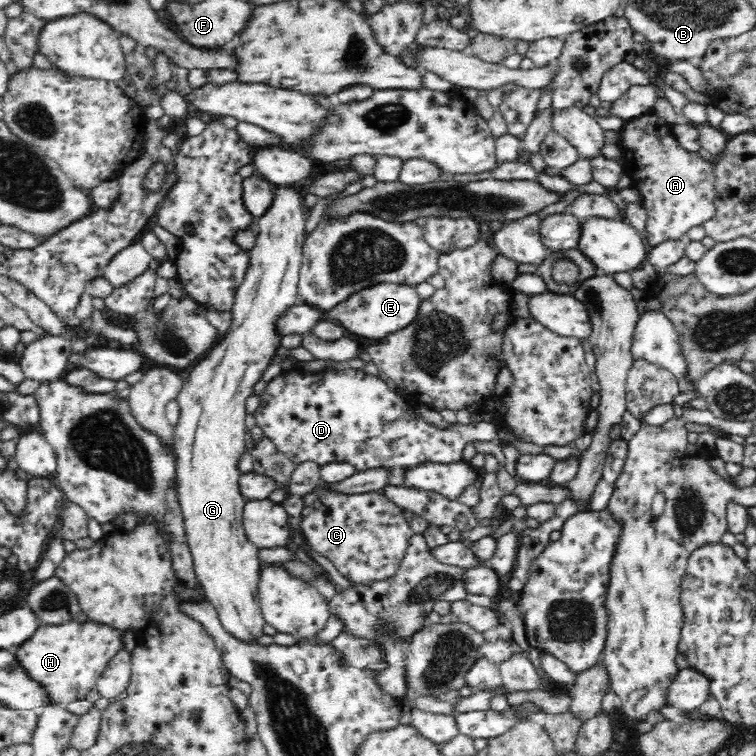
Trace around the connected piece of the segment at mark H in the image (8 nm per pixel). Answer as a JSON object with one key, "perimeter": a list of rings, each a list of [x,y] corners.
{"perimeter":[[[92,621],[42,624],[26,642],[14,648],[13,652],[18,666],[26,676],[42,688],[46,704],[68,704],[75,700],[84,700],[86,694],[94,690],[103,667],[118,650],[123,649],[123,633]]]}

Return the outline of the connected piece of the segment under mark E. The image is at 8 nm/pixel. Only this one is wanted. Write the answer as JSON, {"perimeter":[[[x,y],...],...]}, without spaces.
{"perimeter":[[[383,282],[351,294],[332,310],[326,311],[326,318],[338,320],[349,336],[356,334],[362,338],[378,340],[405,329],[411,322],[414,322],[418,316],[421,302],[415,287]]]}

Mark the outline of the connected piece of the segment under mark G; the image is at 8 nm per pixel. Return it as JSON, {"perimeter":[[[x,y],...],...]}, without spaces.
{"perimeter":[[[309,181],[304,183],[298,182],[298,184],[288,184],[288,186],[276,185],[274,186],[274,194],[271,199],[270,206],[266,208],[266,212],[263,212],[262,216],[256,218],[255,228],[257,229],[256,238],[254,240],[254,246],[249,250],[250,255],[250,268],[249,272],[246,273],[245,279],[242,281],[242,284],[237,288],[237,293],[235,294],[235,301],[233,309],[231,310],[232,319],[231,327],[222,335],[215,343],[215,345],[209,350],[209,352],[204,356],[196,366],[194,366],[188,373],[186,373],[181,392],[178,393],[177,401],[180,405],[180,418],[178,424],[174,427],[174,438],[176,438],[176,450],[174,452],[175,460],[175,472],[176,478],[178,480],[178,490],[177,490],[177,500],[180,504],[180,510],[183,517],[183,526],[185,529],[185,541],[192,553],[192,560],[194,563],[194,570],[196,578],[200,584],[200,587],[204,590],[205,598],[210,601],[212,607],[219,614],[219,619],[223,629],[229,634],[249,642],[256,642],[256,640],[261,637],[263,633],[263,627],[266,622],[262,618],[262,611],[259,606],[259,593],[258,585],[259,578],[261,575],[261,564],[262,561],[258,558],[259,548],[248,541],[246,537],[244,528],[243,528],[243,519],[242,519],[242,508],[246,500],[242,497],[242,494],[239,490],[239,479],[242,474],[237,467],[239,463],[240,456],[242,456],[246,451],[245,438],[248,436],[246,434],[247,429],[244,425],[244,418],[247,415],[246,412],[246,399],[253,394],[253,387],[261,380],[262,374],[267,370],[267,367],[271,366],[272,358],[275,356],[277,349],[280,347],[279,340],[280,335],[276,335],[276,329],[274,329],[274,322],[276,318],[290,306],[298,305],[298,293],[297,293],[297,284],[299,280],[299,271],[301,265],[301,253],[304,246],[305,240],[307,239],[306,231],[306,220],[308,217],[308,208],[303,202],[303,198],[306,194],[306,188]]]}

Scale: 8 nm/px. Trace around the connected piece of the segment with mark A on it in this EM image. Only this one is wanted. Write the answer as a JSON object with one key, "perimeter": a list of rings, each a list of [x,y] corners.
{"perimeter":[[[650,111],[634,120],[626,121],[619,130],[619,147],[625,162],[623,172],[632,180],[632,186],[638,189],[643,197],[643,206],[647,212],[646,237],[648,248],[655,247],[661,242],[672,240],[686,240],[686,232],[694,226],[703,225],[715,215],[714,199],[715,174],[712,162],[702,159],[699,153],[690,152],[680,143],[673,132],[672,125],[664,118],[652,114]]]}

